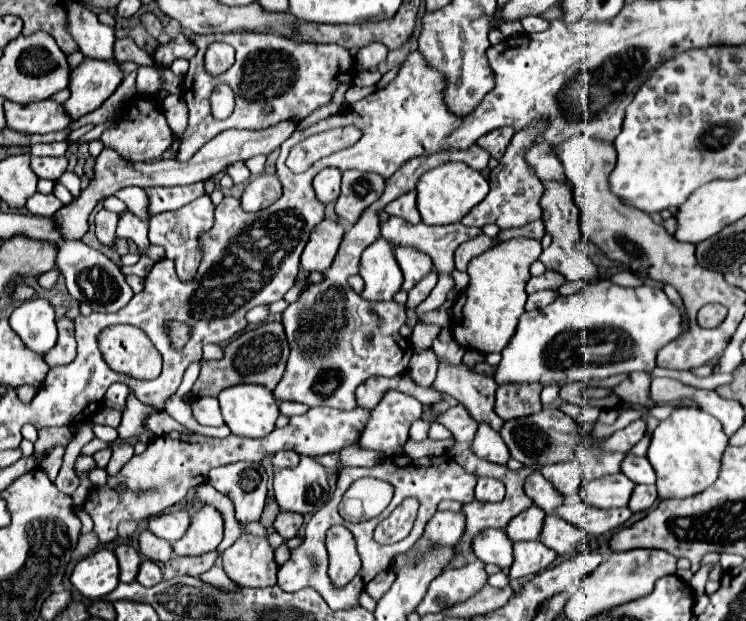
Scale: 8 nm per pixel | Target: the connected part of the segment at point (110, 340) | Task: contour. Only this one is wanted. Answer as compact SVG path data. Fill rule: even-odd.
M112 325L104 328L98 334L98 348L114 372L138 380L154 380L162 372L160 352L136 326Z

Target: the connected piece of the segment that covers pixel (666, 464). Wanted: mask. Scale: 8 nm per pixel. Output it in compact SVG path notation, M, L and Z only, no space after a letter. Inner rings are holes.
M680 408L670 418L660 422L658 428L652 432L648 448L648 460L658 478L658 498L688 498L714 484L726 446L728 436L724 434L722 424L702 410Z

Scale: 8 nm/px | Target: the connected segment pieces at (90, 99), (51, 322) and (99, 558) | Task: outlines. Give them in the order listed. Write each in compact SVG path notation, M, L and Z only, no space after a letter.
M84 58L80 66L72 70L72 96L64 102L66 112L72 120L78 120L80 116L100 108L102 102L106 102L120 86L122 78L124 72L120 70L120 64L112 60Z
M32 298L20 304L10 316L10 326L36 354L46 354L56 344L54 308L46 300Z
M104 548L104 550L96 550L94 554L82 558L76 564L70 576L70 582L86 598L102 598L110 594L120 582L114 552Z

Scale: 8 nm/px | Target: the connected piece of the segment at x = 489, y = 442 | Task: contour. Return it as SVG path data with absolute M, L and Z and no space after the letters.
M484 422L478 426L478 432L470 444L470 450L478 458L484 458L484 460L494 462L494 464L506 464L510 458L510 452L506 448L504 440L500 440L500 434Z

